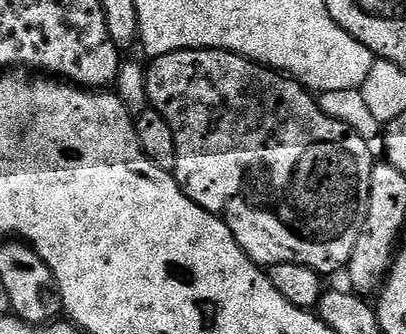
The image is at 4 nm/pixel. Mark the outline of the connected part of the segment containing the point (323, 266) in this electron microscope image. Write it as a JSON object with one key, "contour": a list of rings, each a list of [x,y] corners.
{"contour":[[[180,49],[174,53],[168,53],[167,55],[159,55],[148,62],[145,77],[146,95],[152,112],[163,115],[163,119],[167,119],[167,124],[171,126],[171,132],[175,135],[175,167],[173,168],[172,174],[176,177],[179,187],[193,202],[199,207],[203,207],[203,211],[207,211],[211,215],[215,215],[223,223],[227,223],[231,235],[235,235],[239,247],[248,257],[262,267],[278,265],[279,263],[299,263],[303,267],[311,267],[314,271],[322,275],[337,273],[340,269],[342,272],[342,270],[348,266],[351,255],[355,251],[355,239],[359,239],[359,231],[363,227],[363,219],[367,211],[367,199],[371,191],[371,171],[375,164],[375,156],[373,157],[372,151],[369,150],[372,149],[370,142],[363,140],[355,131],[351,131],[351,127],[347,127],[347,123],[339,123],[339,119],[331,119],[331,115],[323,115],[323,111],[317,105],[317,97],[314,96],[310,90],[306,89],[300,81],[295,81],[292,77],[278,70],[271,69],[267,65],[260,65],[258,61],[252,61],[243,55],[232,53],[226,49]]]}

